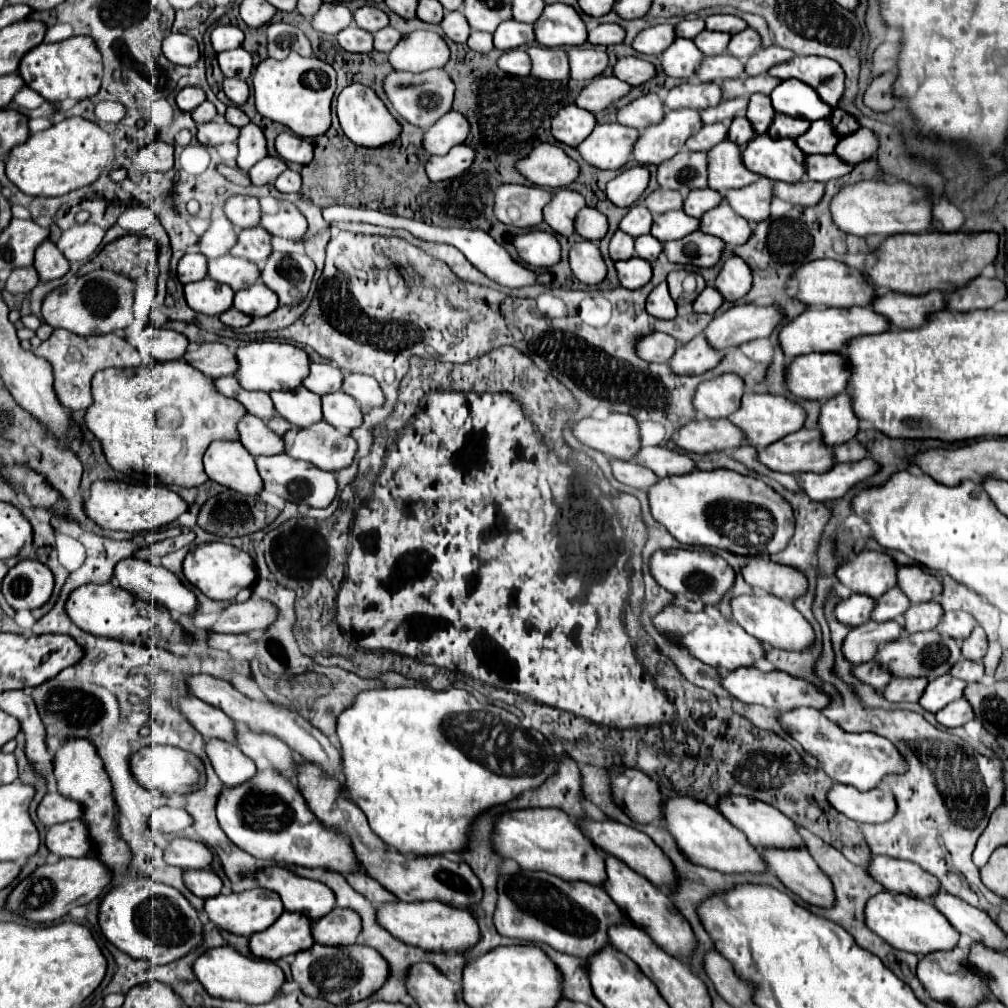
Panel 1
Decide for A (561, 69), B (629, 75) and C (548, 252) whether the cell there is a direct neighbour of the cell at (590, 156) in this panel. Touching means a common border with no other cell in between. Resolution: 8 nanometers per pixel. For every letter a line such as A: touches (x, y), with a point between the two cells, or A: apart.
A: apart
B: apart
C: apart

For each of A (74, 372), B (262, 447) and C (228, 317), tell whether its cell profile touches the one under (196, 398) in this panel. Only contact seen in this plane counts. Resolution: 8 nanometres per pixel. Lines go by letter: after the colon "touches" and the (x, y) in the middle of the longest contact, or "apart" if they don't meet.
A: touches (102, 369)
B: touches (236, 425)
C: apart

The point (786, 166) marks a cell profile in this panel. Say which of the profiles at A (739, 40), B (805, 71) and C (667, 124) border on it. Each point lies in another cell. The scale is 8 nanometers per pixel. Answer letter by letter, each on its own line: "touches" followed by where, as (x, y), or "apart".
A: apart
B: apart
C: apart

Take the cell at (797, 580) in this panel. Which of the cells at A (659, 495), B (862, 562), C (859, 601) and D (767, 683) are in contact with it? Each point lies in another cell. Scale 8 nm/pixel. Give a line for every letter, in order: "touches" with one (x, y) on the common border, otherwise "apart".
A: touches (759, 556)
B: apart
C: apart
D: apart

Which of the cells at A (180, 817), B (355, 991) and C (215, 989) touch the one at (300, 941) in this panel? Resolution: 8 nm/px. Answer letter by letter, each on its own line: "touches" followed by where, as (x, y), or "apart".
A: apart
B: touches (303, 948)
C: touches (263, 959)

